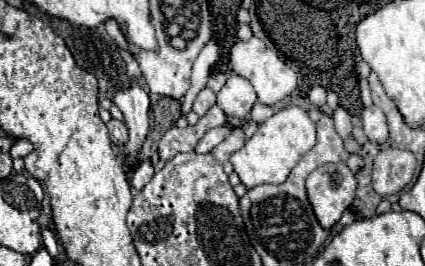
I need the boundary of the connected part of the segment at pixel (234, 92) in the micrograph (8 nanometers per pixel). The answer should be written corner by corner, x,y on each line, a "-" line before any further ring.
231,74
225,86
217,94
219,108
229,118
239,118
239,120
243,120
251,112
255,100
257,100
257,94
253,92
253,86
249,84
249,80
237,74

